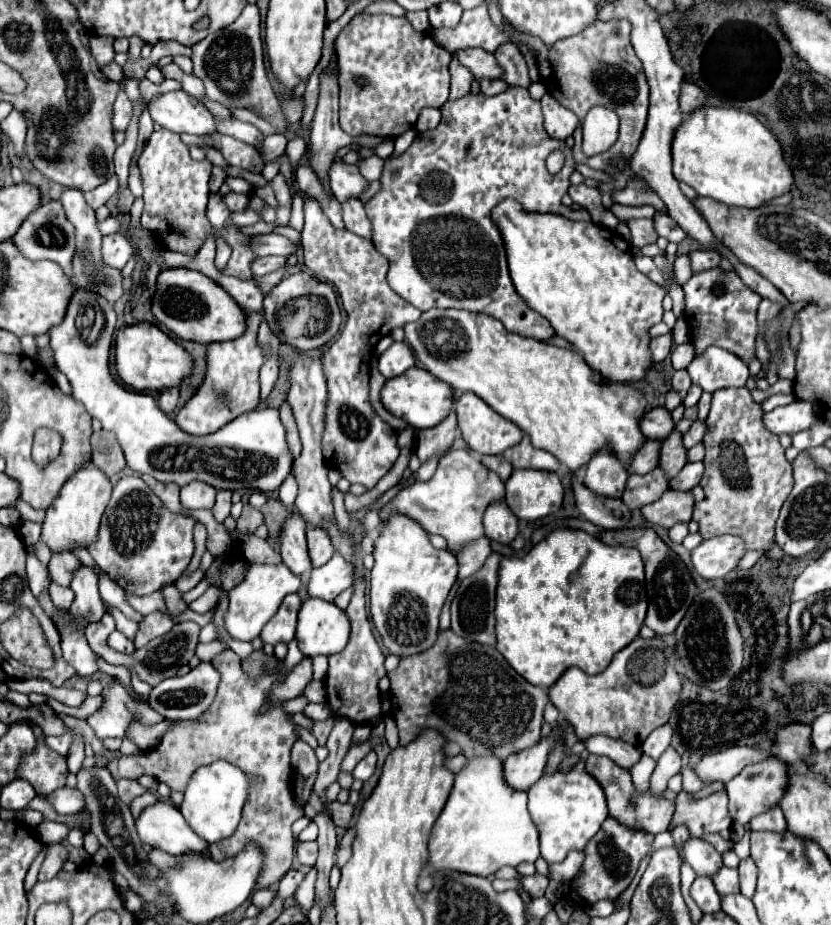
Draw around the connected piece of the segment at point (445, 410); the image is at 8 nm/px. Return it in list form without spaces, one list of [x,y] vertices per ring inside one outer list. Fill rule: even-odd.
[[[421,367],[407,369],[401,377],[389,379],[381,391],[381,401],[387,411],[407,421],[413,429],[425,429],[425,427],[439,425],[455,407],[455,395],[453,395],[451,385],[445,385],[443,381],[435,379],[429,371]]]

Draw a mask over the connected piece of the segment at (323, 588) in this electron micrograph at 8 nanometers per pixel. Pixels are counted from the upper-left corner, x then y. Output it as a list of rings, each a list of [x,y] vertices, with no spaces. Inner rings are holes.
[[[335,553],[323,567],[313,569],[311,581],[307,587],[309,595],[325,601],[333,601],[341,591],[353,585],[353,575],[355,575],[353,565],[349,565],[345,557]]]

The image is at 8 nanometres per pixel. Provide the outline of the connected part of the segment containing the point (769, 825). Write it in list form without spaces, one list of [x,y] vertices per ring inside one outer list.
[[[775,805],[775,809],[771,809],[769,813],[761,813],[757,817],[753,817],[753,821],[749,821],[751,831],[785,831],[785,817],[781,813],[781,809]]]

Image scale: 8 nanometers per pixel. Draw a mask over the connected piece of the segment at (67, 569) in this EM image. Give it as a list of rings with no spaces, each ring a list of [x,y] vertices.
[[[57,553],[49,561],[51,579],[63,587],[69,587],[69,581],[73,581],[73,573],[79,567],[81,567],[81,561],[73,553]]]

